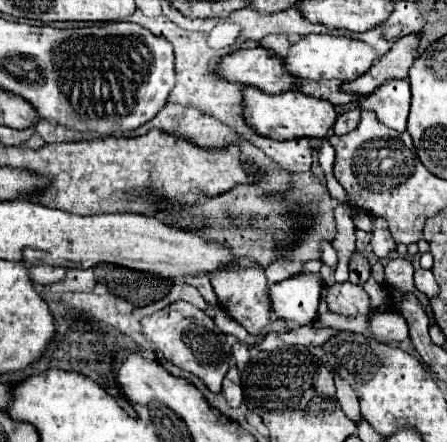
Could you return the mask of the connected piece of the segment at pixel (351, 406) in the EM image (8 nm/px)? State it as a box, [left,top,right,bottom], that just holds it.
[334,374,360,422]

